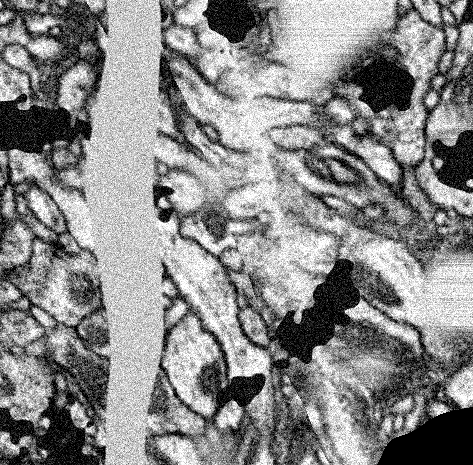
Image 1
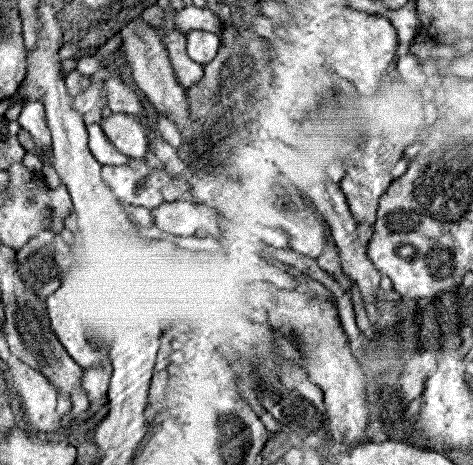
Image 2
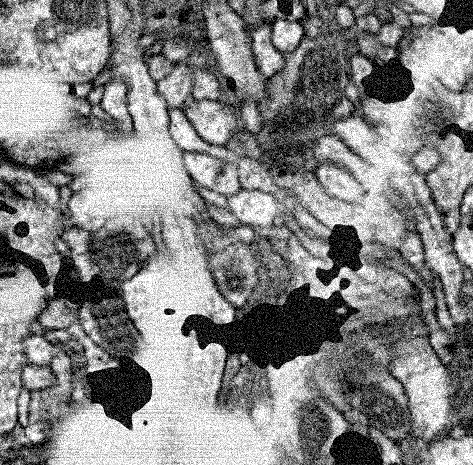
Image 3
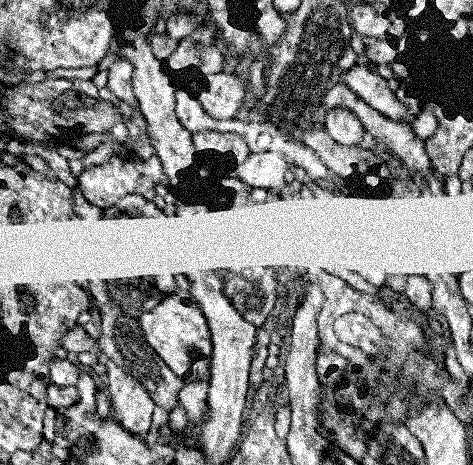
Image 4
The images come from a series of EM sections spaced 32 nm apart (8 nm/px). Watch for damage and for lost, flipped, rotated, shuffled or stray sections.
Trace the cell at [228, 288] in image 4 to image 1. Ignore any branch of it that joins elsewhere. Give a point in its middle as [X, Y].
[254, 327]

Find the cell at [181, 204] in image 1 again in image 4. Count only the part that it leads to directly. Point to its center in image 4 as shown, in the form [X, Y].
[223, 95]

